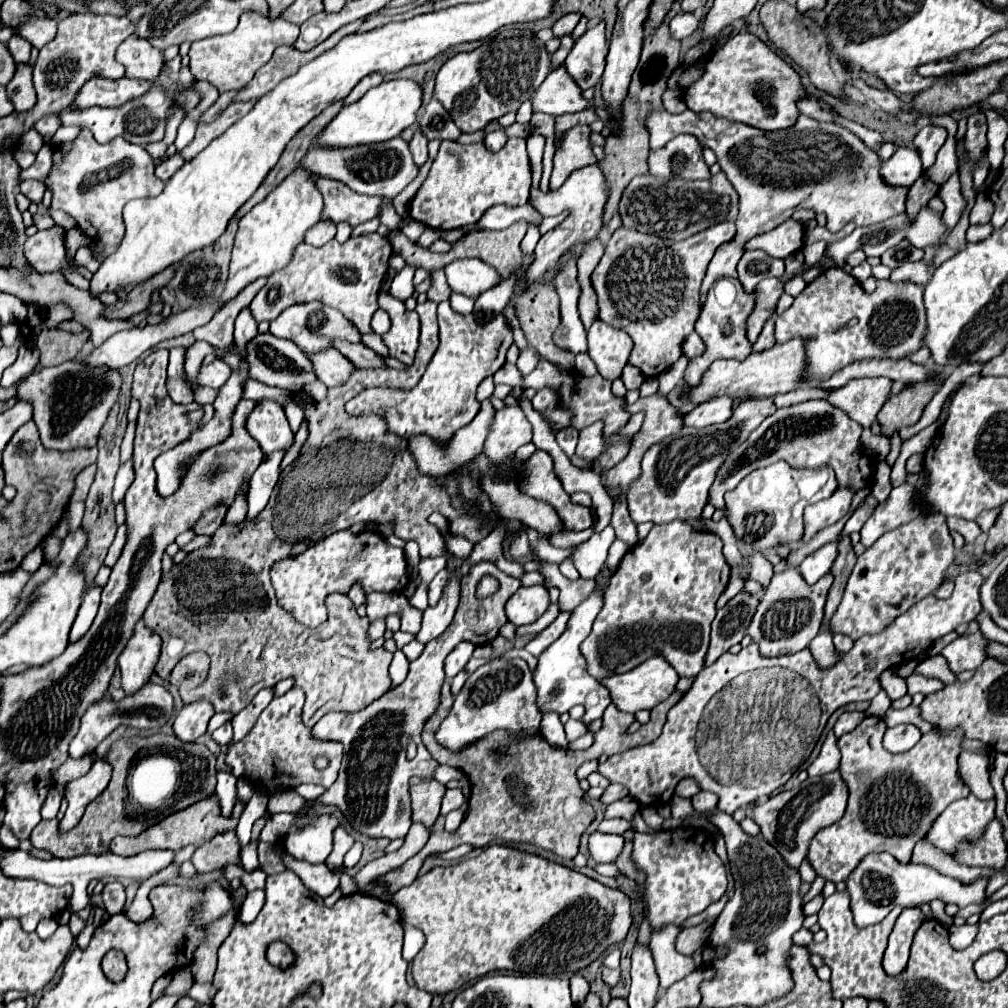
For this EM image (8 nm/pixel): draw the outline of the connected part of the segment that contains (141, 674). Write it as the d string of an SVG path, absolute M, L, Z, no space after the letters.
M143 620L137 624L133 638L129 640L125 654L119 656L121 680L125 694L135 694L141 690L155 672L155 664L161 656L161 638L145 628Z

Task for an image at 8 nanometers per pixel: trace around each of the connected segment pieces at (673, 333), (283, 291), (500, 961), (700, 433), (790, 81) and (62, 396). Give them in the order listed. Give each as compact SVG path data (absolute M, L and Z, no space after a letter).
M729 222L729 224L715 224L713 228L707 228L705 232L697 232L695 236L683 242L661 240L657 236L627 230L623 226L617 228L609 238L605 254L597 264L595 272L591 274L593 288L599 296L599 320L631 336L635 346L629 356L629 362L633 362L647 378L657 378L667 368L671 368L671 364L677 362L679 356L683 356L681 344L693 332L695 322L701 314L699 288L707 272L707 264L713 258L713 252L717 250L717 246L731 240L733 236L735 236L735 224Z
M377 232L359 238L349 238L343 244L333 238L321 248L315 248L311 244L299 244L289 266L281 268L281 272L273 272L273 276L267 278L267 284L257 292L257 296L249 304L251 314L255 320L271 322L293 304L319 300L339 310L363 334L373 334L369 322L373 312L377 310L377 294L389 268L387 260L391 252L393 248L389 240Z
M491 844L487 846L487 850L483 850L479 856L475 858L467 858L455 866L435 866L431 868L427 874L417 876L413 884L399 888L393 896L391 902L397 906L401 920L419 928L425 934L425 946L421 948L421 952L413 958L411 962L411 976L415 980L415 986L421 990L427 990L429 994L445 994L449 990L461 988L463 984L481 978L493 970L509 970L515 974L561 974L561 972L579 972L583 968L587 968L591 962L595 962L605 950L609 950L615 944L623 944L629 928L631 928L631 914L629 914L629 898L621 892L621 890L613 890L589 876L583 876L571 868L565 868L561 864L549 862L545 858L527 854L527 852L519 852L519 850L511 850L505 846L497 846Z
M773 398L745 400L733 410L733 416L727 422L709 428L683 428L677 436L653 444L641 460L641 478L629 490L629 512L633 522L669 524L673 520L687 520L697 524L697 518L707 504L709 488L731 448L745 442L749 434L775 410L777 406Z
M741 32L707 60L705 74L685 90L685 104L693 112L711 112L761 130L781 130L793 126L799 110L795 102L803 98L799 74L793 66L751 32Z
M67 360L67 362L59 364L59 366L41 368L35 374L23 378L17 384L17 398L25 400L25 402L29 402L33 406L33 420L35 420L35 424L39 428L41 442L47 448L75 450L75 448L81 448L81 446L97 446L99 432L101 432L103 424L107 422L107 416L109 416L111 408L117 404L121 384L123 384L123 378L113 368L91 366L91 364L85 364L81 360Z

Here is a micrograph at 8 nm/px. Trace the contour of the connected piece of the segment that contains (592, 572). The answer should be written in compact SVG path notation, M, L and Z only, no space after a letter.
M607 526L603 532L595 532L587 542L573 548L569 560L579 570L581 578L595 578L607 560L609 546L615 540L613 526Z

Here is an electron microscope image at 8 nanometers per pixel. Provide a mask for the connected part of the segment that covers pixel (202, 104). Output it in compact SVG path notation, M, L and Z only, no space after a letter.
M195 82L195 86L193 86L193 88L201 94L199 104L195 106L195 116L199 116L199 114L203 114L203 112L205 112L205 108L209 108L211 104L215 104L215 102L217 102L219 90L217 90L213 84L209 84L209 82Z

